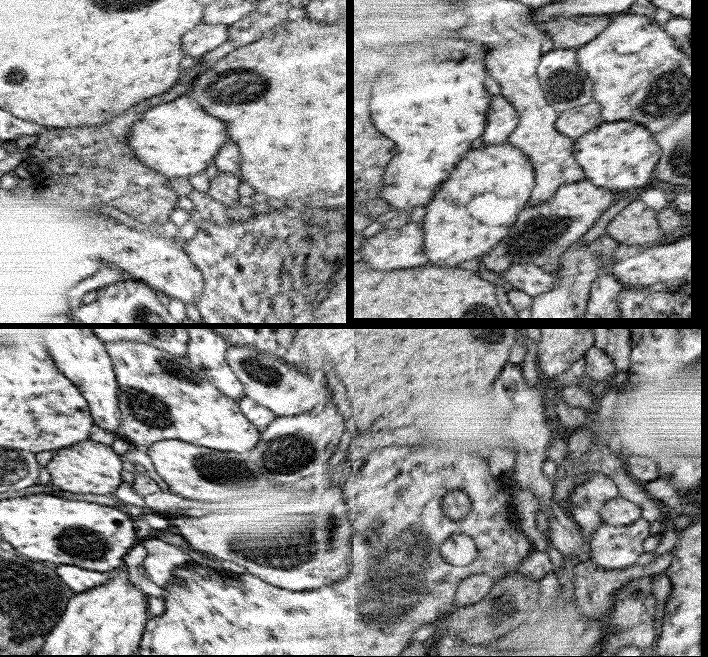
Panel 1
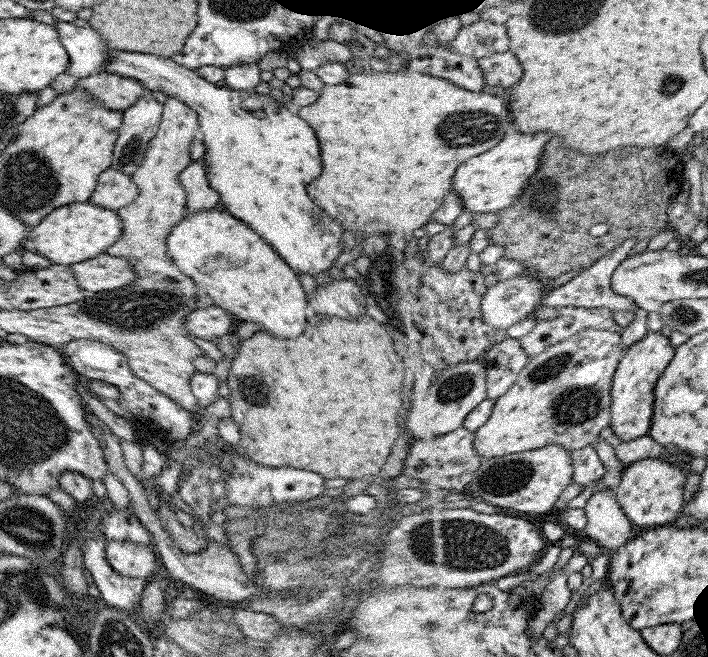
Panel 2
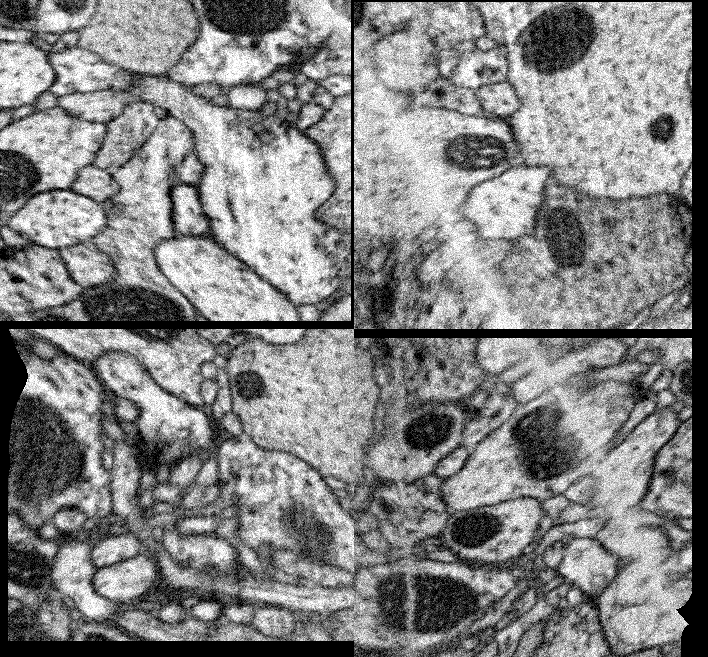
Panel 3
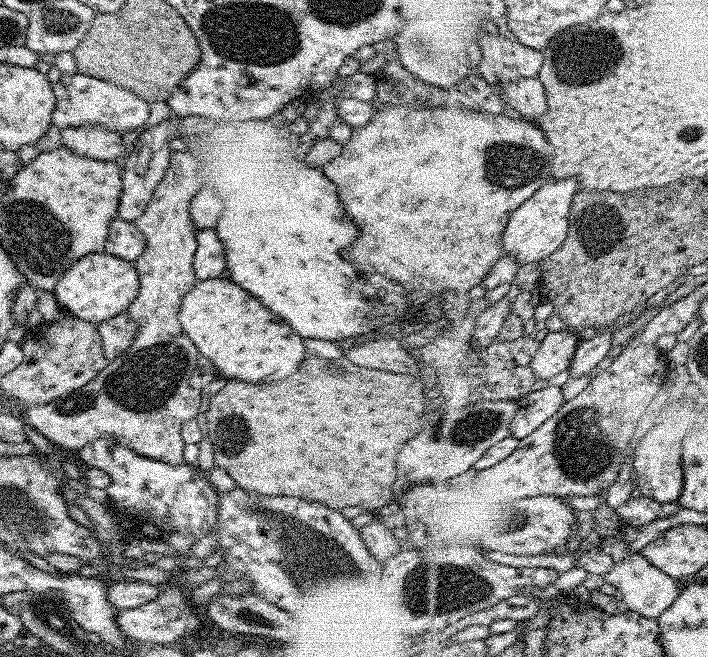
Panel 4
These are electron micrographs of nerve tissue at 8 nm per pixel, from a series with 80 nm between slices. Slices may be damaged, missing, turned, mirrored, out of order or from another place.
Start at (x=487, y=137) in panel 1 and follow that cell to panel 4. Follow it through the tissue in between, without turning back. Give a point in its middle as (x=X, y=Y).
(x=205, y=264)

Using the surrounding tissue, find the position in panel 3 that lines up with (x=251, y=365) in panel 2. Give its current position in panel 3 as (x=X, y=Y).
(x=250, y=363)

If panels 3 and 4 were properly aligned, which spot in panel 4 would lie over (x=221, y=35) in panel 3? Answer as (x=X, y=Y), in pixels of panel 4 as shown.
(x=227, y=64)

